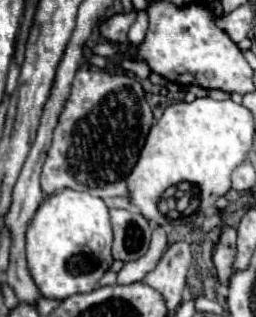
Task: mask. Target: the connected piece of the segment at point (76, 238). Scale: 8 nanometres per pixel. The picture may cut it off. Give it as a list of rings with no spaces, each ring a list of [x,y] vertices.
[[[63,189],[51,195],[27,227],[27,263],[43,297],[63,301],[75,293],[89,293],[97,287],[105,269],[113,263],[113,231],[109,209],[103,199],[89,193]]]

